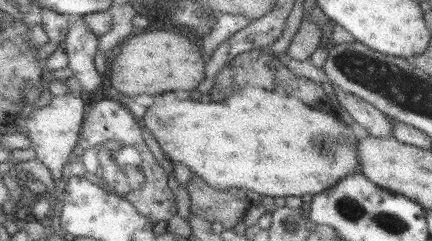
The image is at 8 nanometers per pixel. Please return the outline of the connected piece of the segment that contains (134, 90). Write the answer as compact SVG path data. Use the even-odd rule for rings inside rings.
M156 30L156 32L140 33L128 38L116 51L108 62L107 78L113 88L120 93L135 97L138 94L162 94L173 90L189 90L197 94L201 83L206 78L206 60L202 58L201 46L192 42L190 38L178 34L177 31Z

